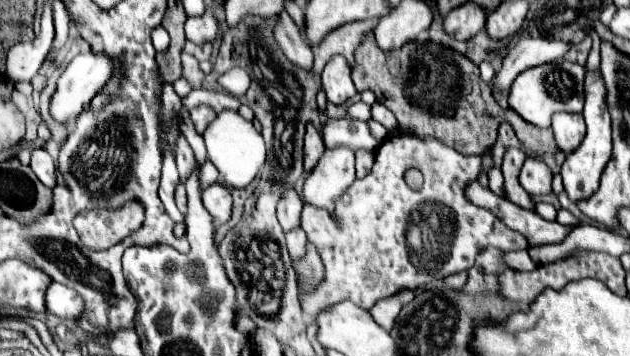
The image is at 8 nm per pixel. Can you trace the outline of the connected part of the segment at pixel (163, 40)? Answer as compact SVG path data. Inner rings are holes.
M163 26L155 28L155 32L153 32L153 46L155 46L157 52L165 52L169 48L169 34L167 34L167 30Z

